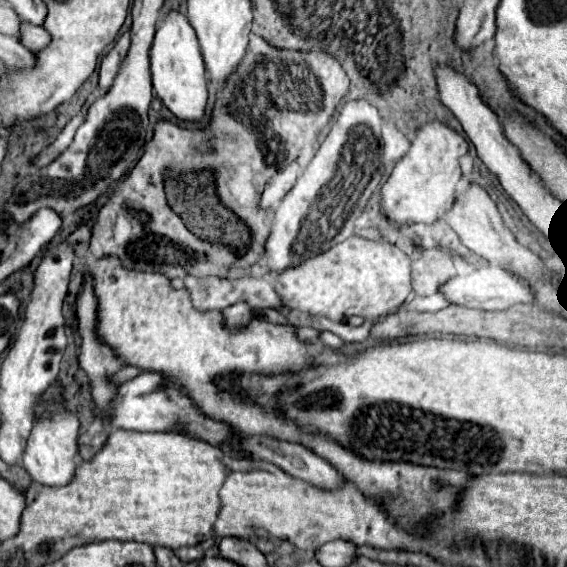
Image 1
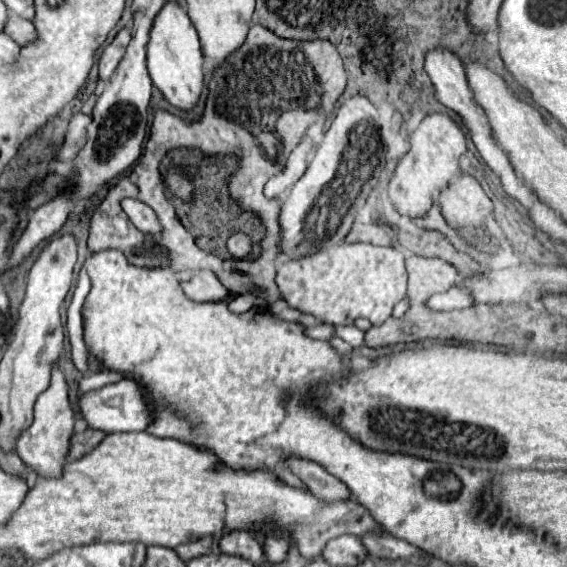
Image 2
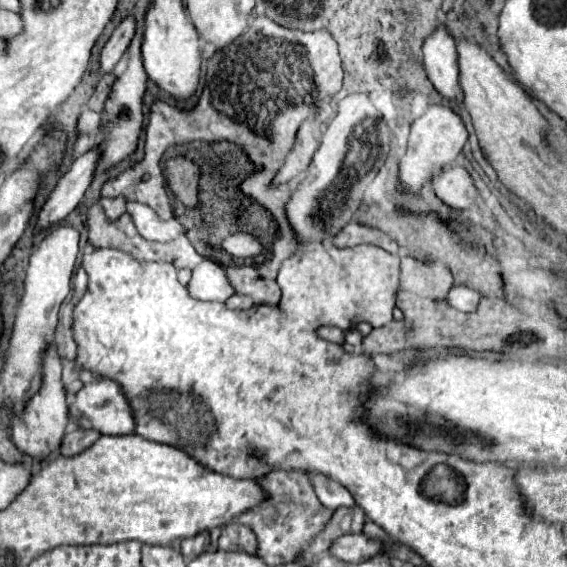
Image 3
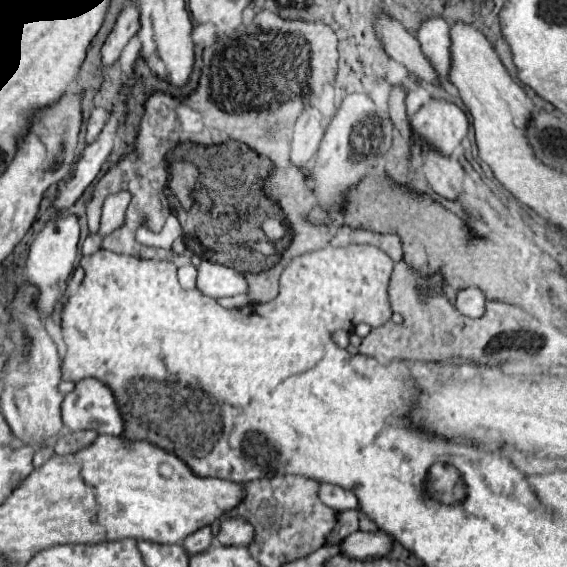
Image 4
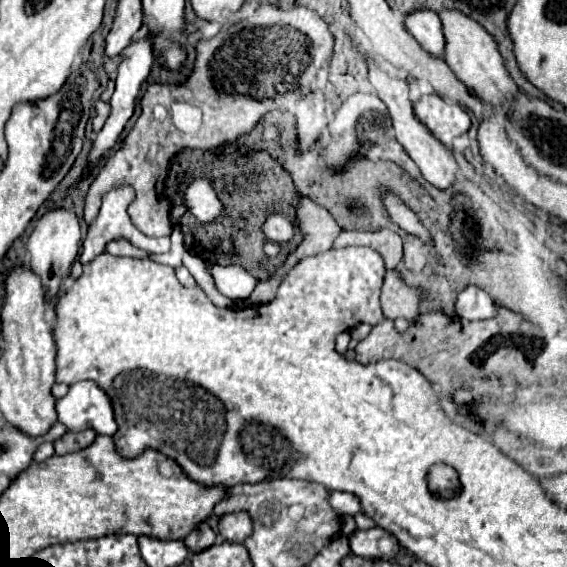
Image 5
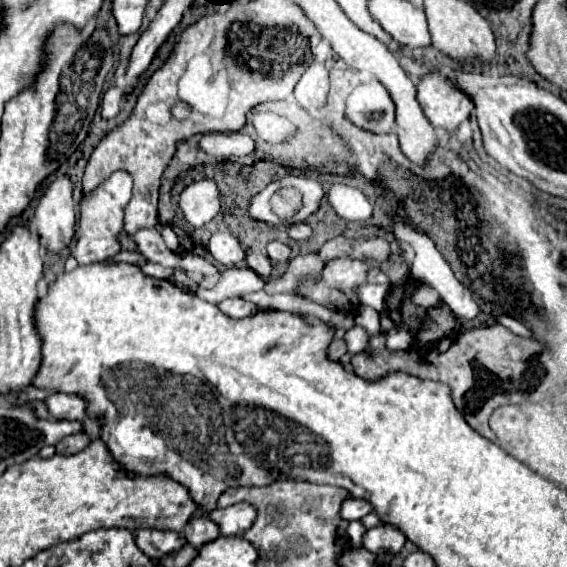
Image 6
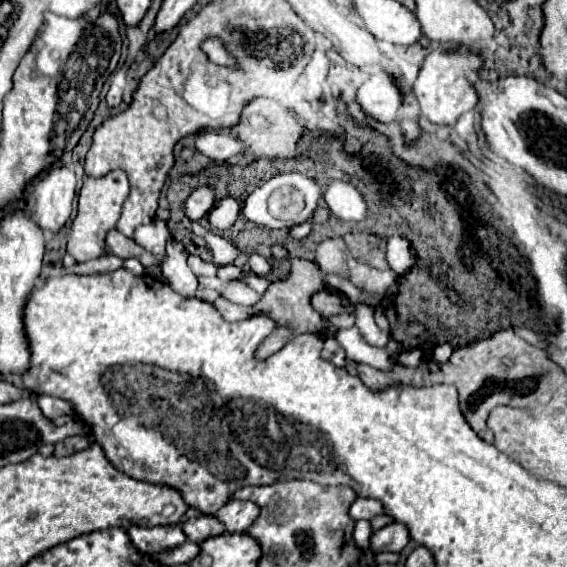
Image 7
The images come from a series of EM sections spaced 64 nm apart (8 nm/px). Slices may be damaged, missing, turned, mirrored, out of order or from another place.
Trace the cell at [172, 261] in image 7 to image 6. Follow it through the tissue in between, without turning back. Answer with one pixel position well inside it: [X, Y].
[183, 282]

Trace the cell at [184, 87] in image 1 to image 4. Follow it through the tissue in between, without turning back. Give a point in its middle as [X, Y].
[166, 30]

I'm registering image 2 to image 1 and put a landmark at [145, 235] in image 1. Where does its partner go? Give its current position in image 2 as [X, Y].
[145, 235]

